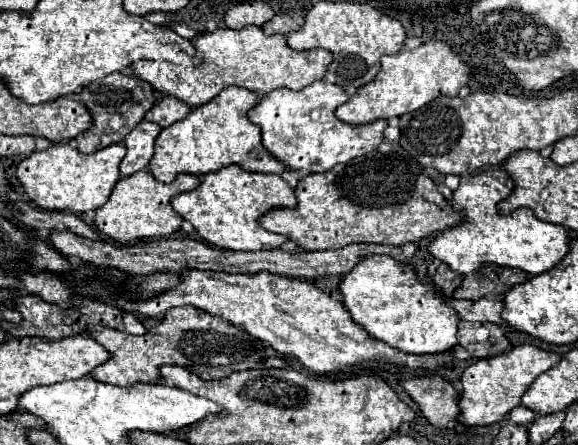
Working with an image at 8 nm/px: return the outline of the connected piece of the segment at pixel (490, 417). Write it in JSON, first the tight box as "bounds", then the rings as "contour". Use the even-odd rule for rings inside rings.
{"bounds":[458,344,560,426],"contour":[[[530,344],[516,346],[492,358],[476,360],[464,370],[460,378],[462,390],[458,398],[458,408],[460,408],[458,422],[464,426],[492,426],[504,420],[512,408],[520,406],[520,396],[528,388],[528,384],[532,384],[532,380],[540,372],[546,372],[546,368],[554,366],[558,360],[560,360],[558,354],[540,350]]]}

